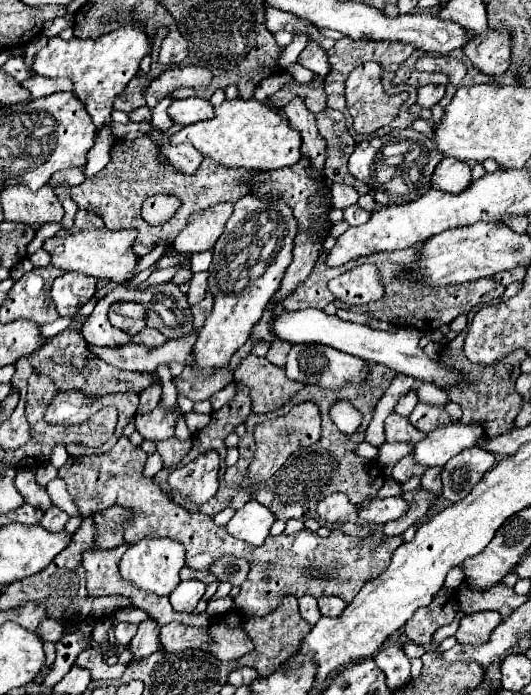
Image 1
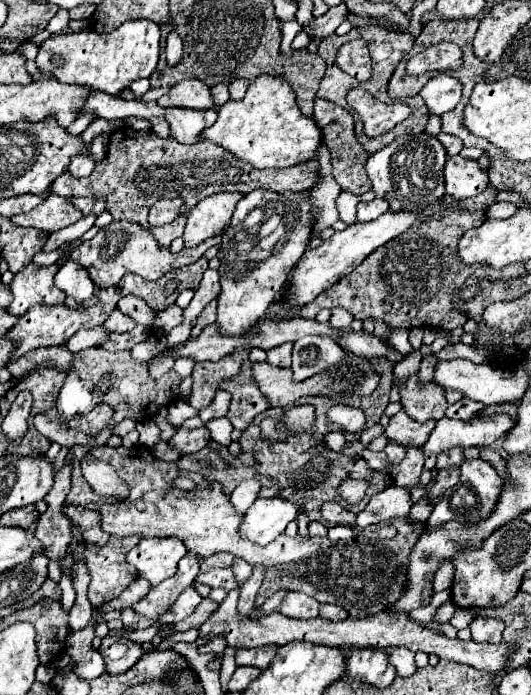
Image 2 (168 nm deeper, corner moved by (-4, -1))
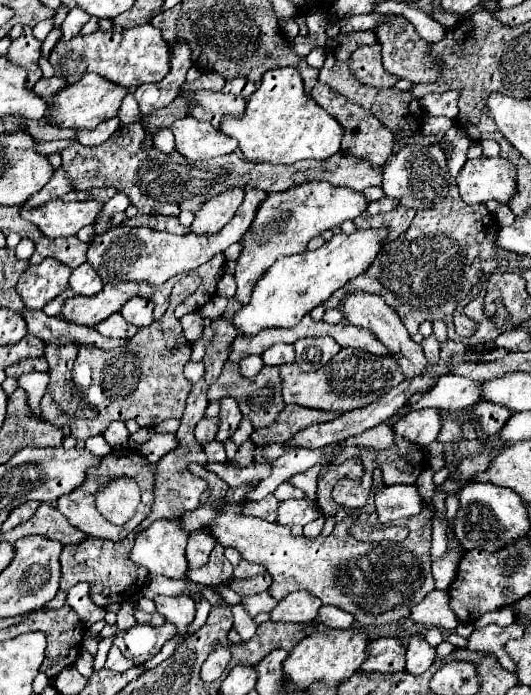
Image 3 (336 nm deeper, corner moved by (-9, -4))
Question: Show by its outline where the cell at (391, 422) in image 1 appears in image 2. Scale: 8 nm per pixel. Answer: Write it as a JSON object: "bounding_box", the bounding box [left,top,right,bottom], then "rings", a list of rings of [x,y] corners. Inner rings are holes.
{"bounding_box":[385,410,435,446],"rings":[[[401,410],[395,416],[391,416],[389,426],[385,428],[385,436],[401,446],[423,446],[435,424],[435,420],[415,422],[407,416],[405,410]]]}

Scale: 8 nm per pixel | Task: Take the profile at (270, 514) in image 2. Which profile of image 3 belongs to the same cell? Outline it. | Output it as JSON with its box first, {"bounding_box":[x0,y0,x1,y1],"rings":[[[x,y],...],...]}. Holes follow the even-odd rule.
{"bounding_box":[276,499,320,525],"rings":[[[304,499],[300,501],[282,501],[278,507],[278,517],[276,523],[278,525],[306,525],[312,519],[316,519],[320,515],[320,509],[316,507],[316,503],[306,503]]]}

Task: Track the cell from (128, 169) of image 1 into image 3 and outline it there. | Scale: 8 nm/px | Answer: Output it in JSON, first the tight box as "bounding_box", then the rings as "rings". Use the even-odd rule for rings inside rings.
{"bounding_box":[62,123,382,213],"rings":[[[140,123],[122,125],[114,131],[114,135],[98,145],[98,147],[84,147],[80,143],[70,145],[62,151],[62,169],[70,179],[74,191],[90,191],[94,187],[114,187],[120,193],[126,193],[130,205],[134,205],[140,213],[180,213],[182,209],[198,211],[202,203],[208,199],[228,191],[228,189],[242,189],[254,187],[260,191],[286,191],[302,183],[310,181],[328,181],[336,187],[348,187],[354,191],[362,191],[370,185],[382,183],[382,167],[372,169],[370,163],[358,161],[350,155],[332,155],[326,161],[302,161],[296,167],[278,167],[278,165],[258,165],[246,161],[240,153],[228,153],[214,159],[192,161],[180,155],[176,149],[172,153],[162,153],[154,145],[144,145],[146,133]]]}

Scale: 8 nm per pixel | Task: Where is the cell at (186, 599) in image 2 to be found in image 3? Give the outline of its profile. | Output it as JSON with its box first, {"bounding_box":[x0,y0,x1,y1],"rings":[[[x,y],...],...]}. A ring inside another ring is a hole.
{"bounding_box":[156,597,194,633],"rings":[[[156,597],[156,609],[166,617],[166,621],[174,623],[180,633],[188,627],[188,623],[194,619],[194,601],[190,597]]]}

